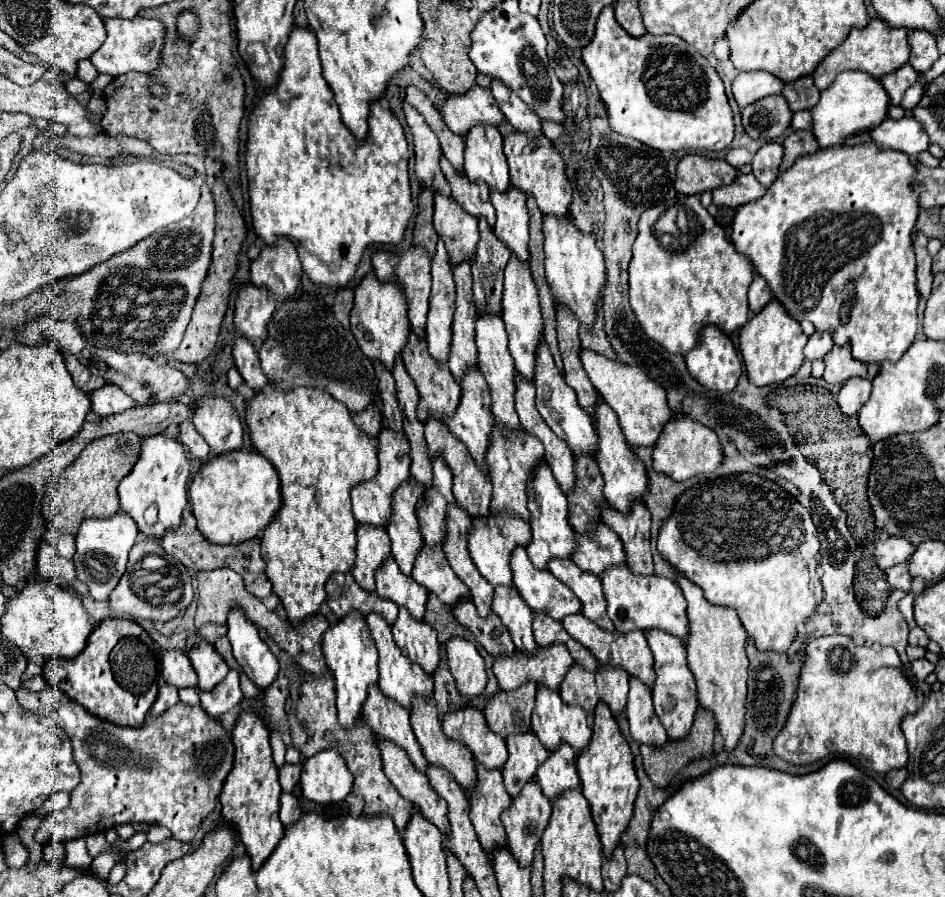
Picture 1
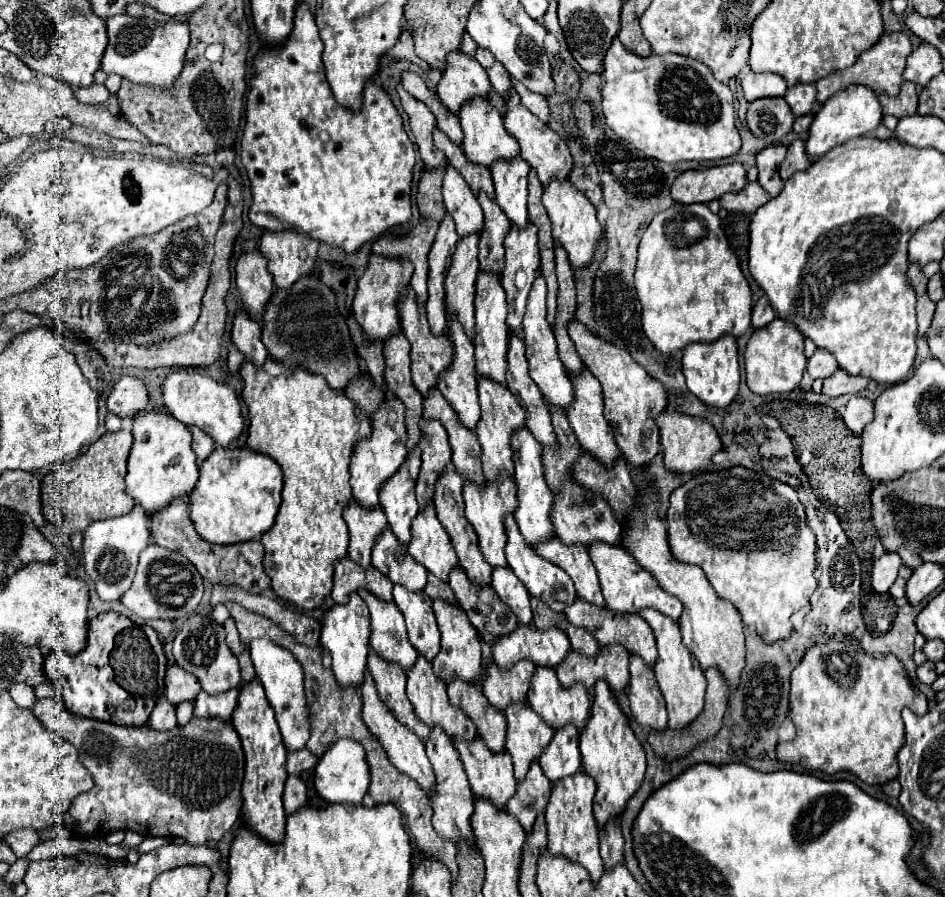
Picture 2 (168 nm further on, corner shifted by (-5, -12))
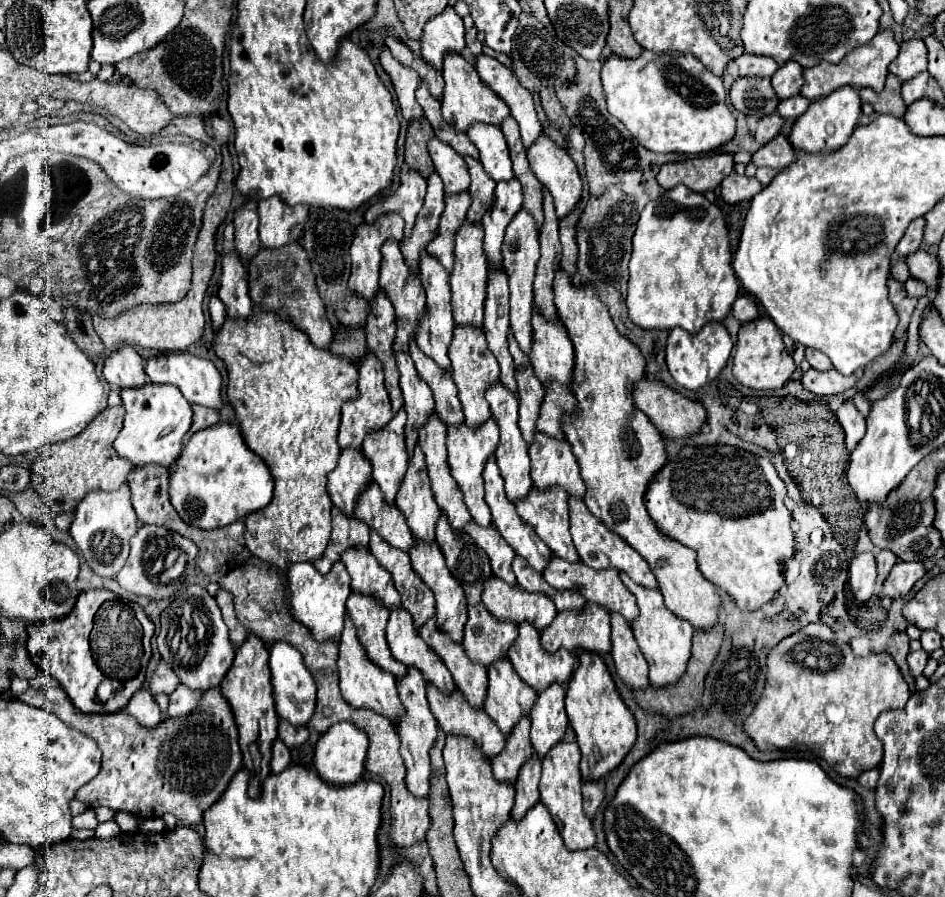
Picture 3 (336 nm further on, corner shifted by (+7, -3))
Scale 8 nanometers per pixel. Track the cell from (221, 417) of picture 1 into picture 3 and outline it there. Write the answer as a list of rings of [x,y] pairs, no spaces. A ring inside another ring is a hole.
[[[168,353],[146,361],[146,375],[152,383],[172,383],[180,389],[184,399],[192,405],[204,405],[208,409],[220,411],[222,409],[222,397],[220,397],[220,371],[214,367],[212,361],[190,355],[190,353]]]

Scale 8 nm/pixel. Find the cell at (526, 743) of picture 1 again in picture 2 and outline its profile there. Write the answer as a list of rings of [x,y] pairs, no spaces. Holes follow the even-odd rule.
[[[512,702],[504,710],[504,716],[508,720],[506,750],[512,754],[516,780],[522,780],[530,768],[530,762],[544,752],[546,744],[554,736],[554,730],[548,728],[530,704]]]

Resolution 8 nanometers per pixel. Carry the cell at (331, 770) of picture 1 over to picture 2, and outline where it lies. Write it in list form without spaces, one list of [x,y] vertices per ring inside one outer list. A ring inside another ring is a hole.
[[[350,738],[336,740],[328,748],[328,752],[320,758],[320,762],[316,766],[314,784],[316,784],[318,794],[330,804],[334,804],[334,802],[338,802],[338,804],[360,804],[368,792],[368,786],[370,786],[370,768],[366,762],[364,748],[356,740],[350,740]]]

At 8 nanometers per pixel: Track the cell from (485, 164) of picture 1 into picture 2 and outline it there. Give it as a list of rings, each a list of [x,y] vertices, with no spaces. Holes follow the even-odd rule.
[[[474,96],[472,100],[466,100],[462,104],[458,116],[462,122],[462,130],[464,130],[462,150],[468,156],[468,160],[490,166],[498,158],[512,158],[520,152],[518,140],[502,124],[502,114],[488,100],[484,100],[484,96]]]

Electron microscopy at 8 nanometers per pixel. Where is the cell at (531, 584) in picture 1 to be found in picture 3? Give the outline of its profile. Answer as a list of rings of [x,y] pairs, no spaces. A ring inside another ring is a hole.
[[[490,459],[486,463],[486,469],[484,469],[484,481],[486,481],[486,503],[492,511],[492,521],[494,521],[494,527],[500,531],[500,535],[504,535],[504,541],[510,543],[510,547],[514,549],[514,553],[522,559],[526,559],[528,567],[532,567],[534,571],[538,571],[540,575],[544,573],[546,565],[550,563],[552,559],[552,551],[548,551],[548,547],[536,537],[536,533],[532,531],[532,527],[524,525],[516,513],[516,507],[506,499],[506,493],[504,493],[504,481],[500,477],[500,471],[496,467],[496,461]]]

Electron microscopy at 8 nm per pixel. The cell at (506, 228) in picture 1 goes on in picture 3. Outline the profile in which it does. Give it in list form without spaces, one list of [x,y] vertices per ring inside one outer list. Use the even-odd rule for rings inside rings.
[[[476,123],[472,129],[468,129],[468,137],[478,147],[480,163],[484,165],[484,171],[492,181],[500,183],[514,177],[512,161],[508,157],[508,145],[500,127]]]

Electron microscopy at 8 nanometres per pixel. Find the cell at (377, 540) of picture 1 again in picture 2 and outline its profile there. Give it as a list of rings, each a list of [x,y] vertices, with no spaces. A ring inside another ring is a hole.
[[[352,500],[344,508],[344,520],[346,520],[348,532],[350,532],[348,554],[360,566],[368,568],[372,544],[376,542],[380,532],[388,528],[384,510],[380,506],[378,508],[362,508],[356,500]]]

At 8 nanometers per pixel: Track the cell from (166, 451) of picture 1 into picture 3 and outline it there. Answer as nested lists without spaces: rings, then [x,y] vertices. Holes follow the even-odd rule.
[[[148,383],[136,389],[124,389],[120,397],[126,409],[126,417],[122,431],[114,441],[116,453],[122,459],[130,461],[134,467],[146,467],[158,463],[160,467],[170,469],[182,451],[184,435],[188,433],[192,423],[190,403],[182,397],[182,393],[176,387],[156,385],[156,383]]]

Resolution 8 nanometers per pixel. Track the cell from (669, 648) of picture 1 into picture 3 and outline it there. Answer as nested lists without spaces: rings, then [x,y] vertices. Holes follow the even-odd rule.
[[[626,575],[620,577],[620,579],[630,589],[630,593],[636,597],[636,603],[640,607],[640,615],[632,623],[632,631],[634,631],[634,637],[638,641],[640,651],[644,653],[644,657],[648,661],[648,667],[650,667],[650,683],[652,683],[652,687],[668,687],[668,685],[676,683],[676,679],[680,679],[680,675],[684,675],[684,671],[688,667],[690,643],[692,643],[694,631],[692,631],[692,627],[686,621],[678,619],[676,615],[672,615],[666,609],[660,591],[638,587]]]

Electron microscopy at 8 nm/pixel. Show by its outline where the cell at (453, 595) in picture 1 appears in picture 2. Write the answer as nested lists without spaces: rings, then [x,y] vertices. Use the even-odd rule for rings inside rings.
[[[428,502],[412,520],[412,540],[408,552],[416,562],[424,564],[428,572],[440,580],[448,580],[448,572],[458,566],[458,556],[454,552],[452,540],[444,526],[436,518],[434,502]]]

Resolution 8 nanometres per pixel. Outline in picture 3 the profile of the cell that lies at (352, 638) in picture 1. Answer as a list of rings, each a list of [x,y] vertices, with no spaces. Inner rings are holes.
[[[342,561],[334,563],[328,575],[320,575],[312,563],[294,563],[288,567],[288,591],[290,591],[290,607],[300,623],[304,623],[312,637],[318,643],[334,641],[342,635],[344,617],[346,617],[346,601],[350,595],[350,575]]]

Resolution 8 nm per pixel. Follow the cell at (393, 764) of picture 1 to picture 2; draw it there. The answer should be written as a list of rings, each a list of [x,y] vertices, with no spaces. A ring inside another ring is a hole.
[[[366,670],[364,672],[364,684],[360,686],[362,692],[362,720],[368,726],[368,730],[372,730],[376,734],[376,738],[380,740],[380,744],[384,746],[384,750],[388,752],[392,764],[396,768],[400,768],[400,772],[404,772],[406,776],[412,776],[420,786],[424,786],[424,792],[432,792],[432,784],[434,784],[434,776],[432,776],[432,766],[426,758],[424,752],[424,742],[402,722],[396,720],[396,716],[390,712],[390,708],[380,700],[376,684],[372,680],[372,674]]]

